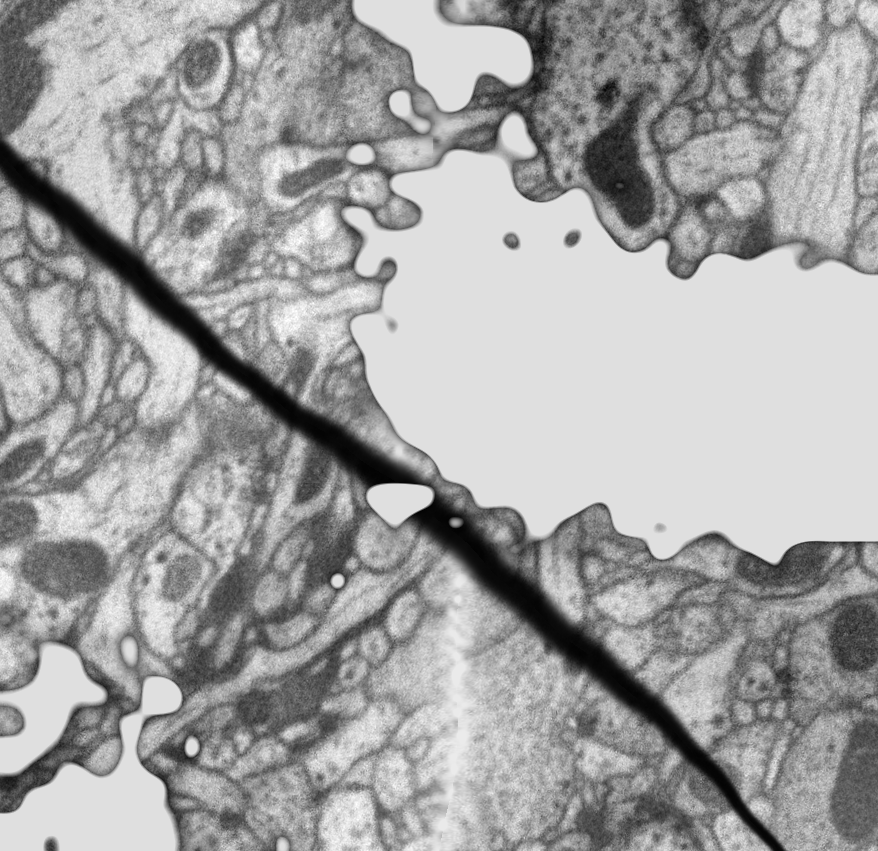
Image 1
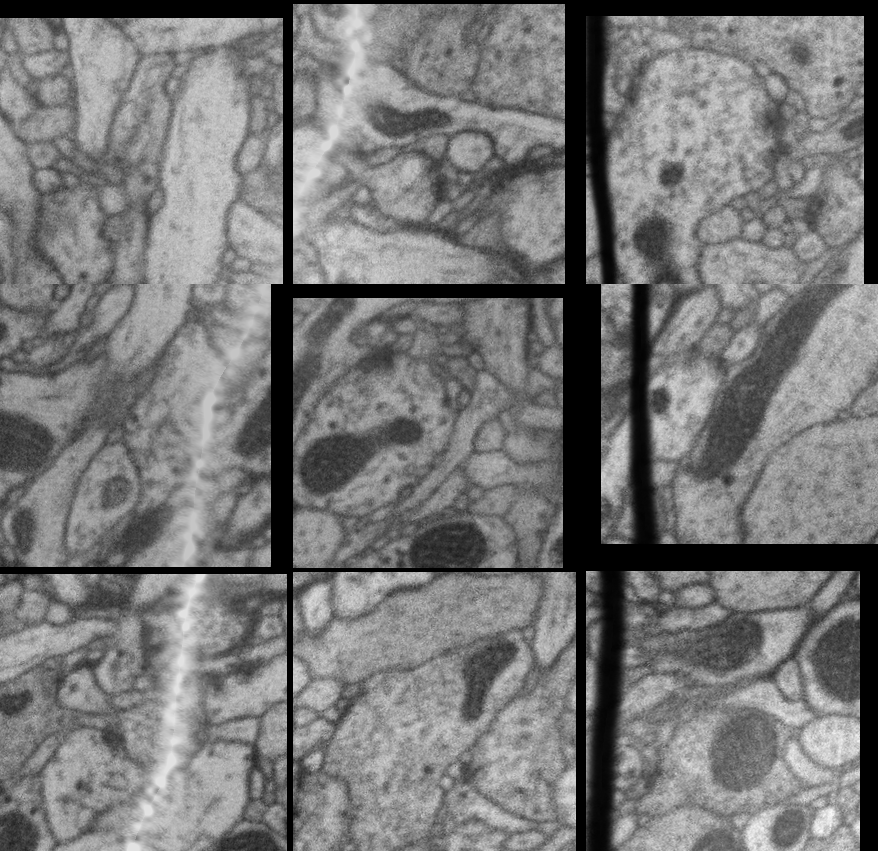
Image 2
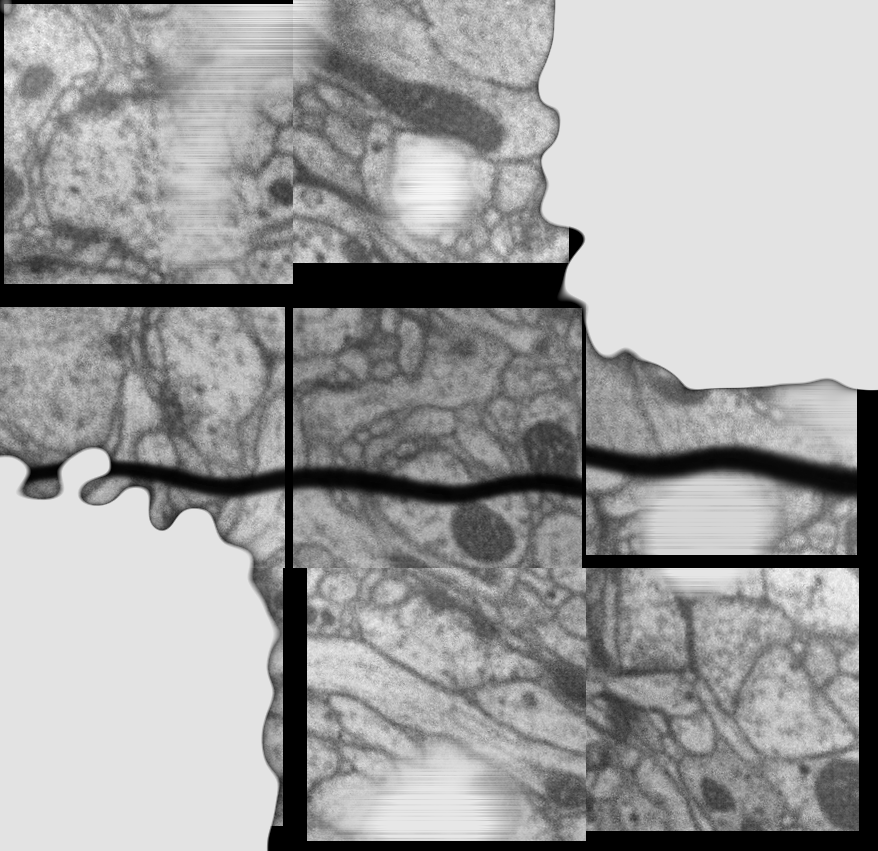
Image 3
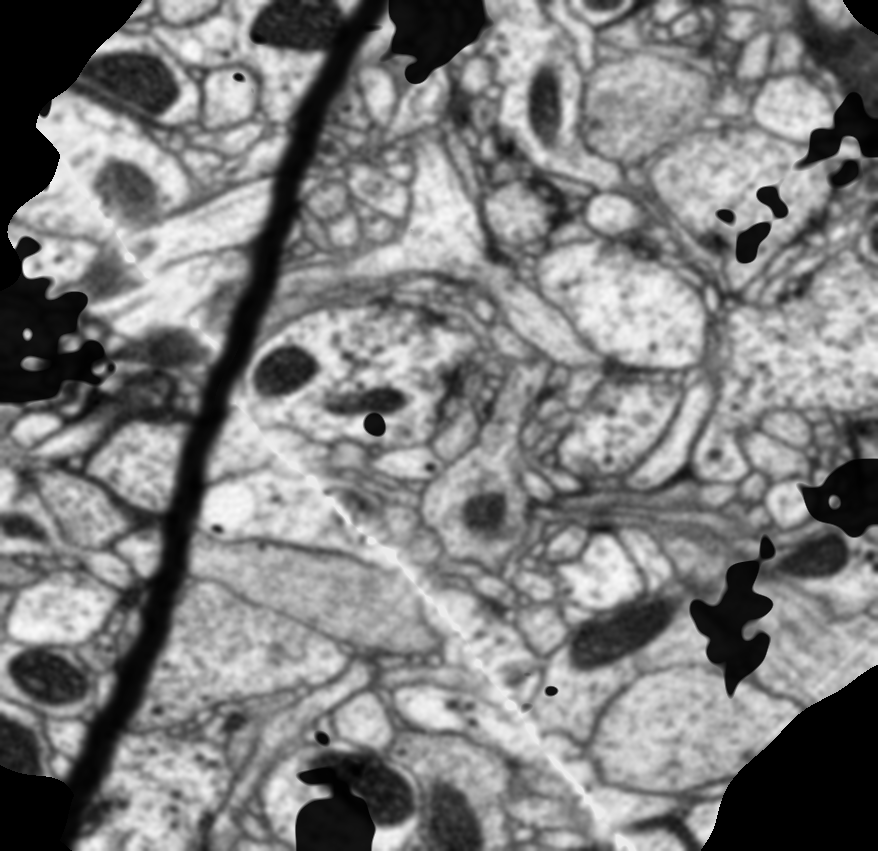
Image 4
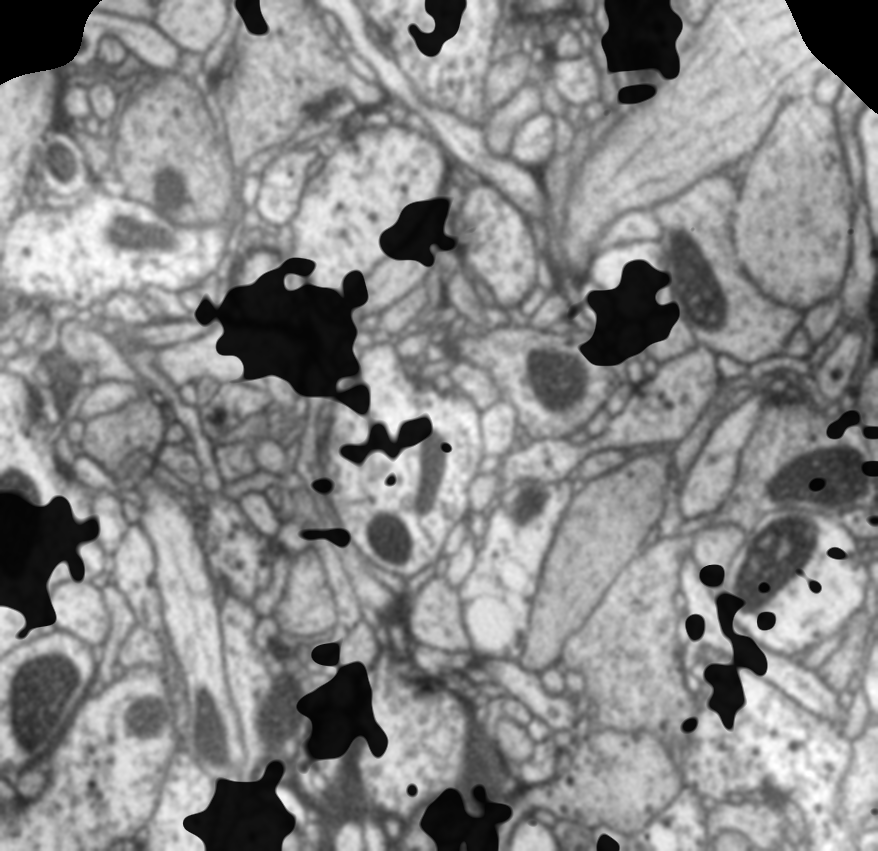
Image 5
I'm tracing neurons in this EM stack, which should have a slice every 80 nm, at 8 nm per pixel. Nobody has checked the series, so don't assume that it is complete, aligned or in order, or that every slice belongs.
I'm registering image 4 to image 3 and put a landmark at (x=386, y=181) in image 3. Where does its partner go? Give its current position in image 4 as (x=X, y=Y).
(x=625, y=539)

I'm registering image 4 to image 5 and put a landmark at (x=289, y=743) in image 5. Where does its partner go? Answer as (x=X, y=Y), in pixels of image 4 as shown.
(x=137, y=350)

